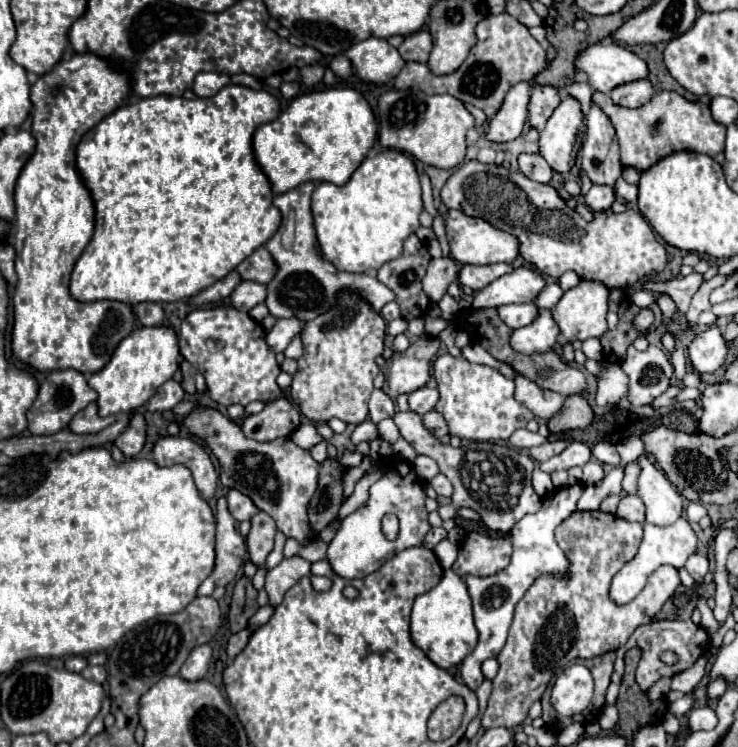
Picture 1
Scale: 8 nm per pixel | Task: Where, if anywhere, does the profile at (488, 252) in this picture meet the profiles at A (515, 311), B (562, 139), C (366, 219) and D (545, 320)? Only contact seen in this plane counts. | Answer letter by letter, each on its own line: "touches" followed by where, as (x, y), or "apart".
A: apart
B: apart
C: apart
D: apart

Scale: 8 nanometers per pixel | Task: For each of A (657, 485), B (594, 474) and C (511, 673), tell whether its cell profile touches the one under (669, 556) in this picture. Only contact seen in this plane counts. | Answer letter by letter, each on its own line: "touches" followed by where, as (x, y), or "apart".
A: touches (663, 525)
B: apart
C: touches (647, 576)

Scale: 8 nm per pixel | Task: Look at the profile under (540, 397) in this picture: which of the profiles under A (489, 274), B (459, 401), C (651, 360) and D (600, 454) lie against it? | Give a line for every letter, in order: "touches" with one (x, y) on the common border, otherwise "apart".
A: apart
B: touches (521, 402)
C: apart
D: apart

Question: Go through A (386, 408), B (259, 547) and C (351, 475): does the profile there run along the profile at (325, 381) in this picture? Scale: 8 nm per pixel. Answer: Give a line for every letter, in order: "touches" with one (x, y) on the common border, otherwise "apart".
A: touches (368, 403)
B: apart
C: apart

